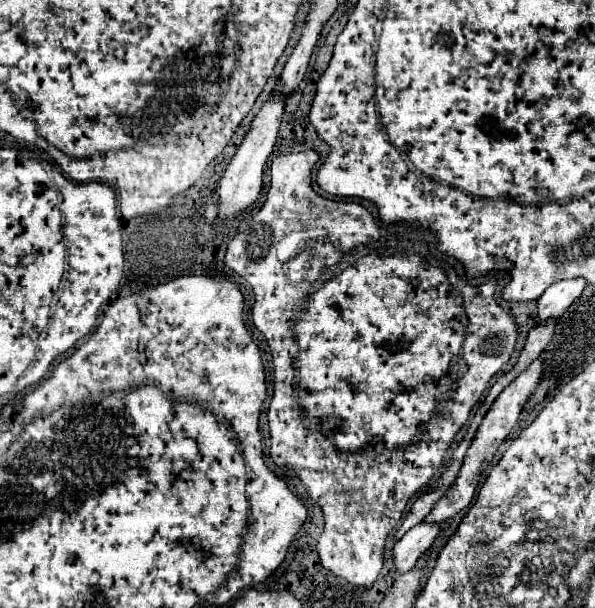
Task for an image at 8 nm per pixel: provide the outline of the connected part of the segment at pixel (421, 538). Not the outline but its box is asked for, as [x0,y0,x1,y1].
[395,524,439,574]

